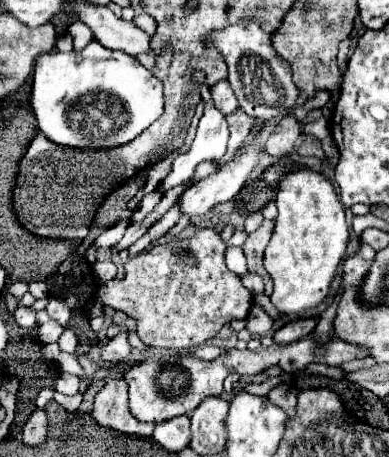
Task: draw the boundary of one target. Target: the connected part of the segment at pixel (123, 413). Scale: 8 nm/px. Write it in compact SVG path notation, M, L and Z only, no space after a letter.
M122 377L106 381L106 385L96 393L92 417L98 425L128 435L150 437L154 431L154 425L140 423L132 417L126 401L126 381Z

